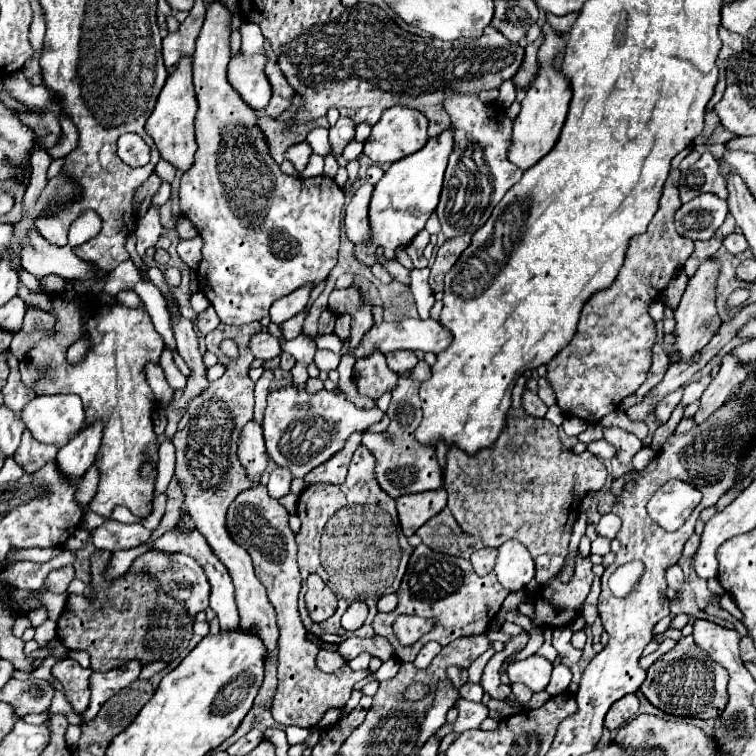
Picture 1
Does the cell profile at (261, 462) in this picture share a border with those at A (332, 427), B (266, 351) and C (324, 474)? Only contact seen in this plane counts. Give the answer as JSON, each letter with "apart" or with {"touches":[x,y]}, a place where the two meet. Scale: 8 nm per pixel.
{"A":{"touches":[264,441]},"B":"apart","C":"apart"}

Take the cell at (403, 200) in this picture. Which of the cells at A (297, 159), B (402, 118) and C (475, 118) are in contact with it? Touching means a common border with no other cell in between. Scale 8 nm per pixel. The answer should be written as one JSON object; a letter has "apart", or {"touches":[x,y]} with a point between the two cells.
{"A":"apart","B":{"touches":[413,153]},"C":{"touches":[446,166]}}

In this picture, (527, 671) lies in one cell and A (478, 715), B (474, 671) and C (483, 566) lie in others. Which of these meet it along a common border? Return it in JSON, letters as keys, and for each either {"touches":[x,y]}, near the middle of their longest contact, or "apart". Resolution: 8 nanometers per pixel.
{"A":"apart","B":"apart","C":"apart"}

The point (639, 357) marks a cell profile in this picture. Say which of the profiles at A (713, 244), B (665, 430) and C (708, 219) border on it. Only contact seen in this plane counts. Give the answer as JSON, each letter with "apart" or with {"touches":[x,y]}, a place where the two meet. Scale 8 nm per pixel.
{"A":{"touches":[689,255]},"B":"apart","C":{"touches":[675,227]}}

